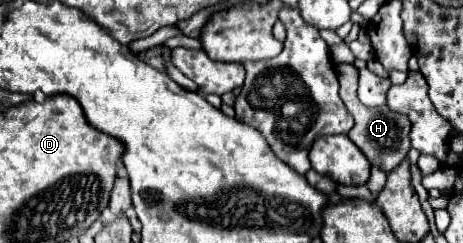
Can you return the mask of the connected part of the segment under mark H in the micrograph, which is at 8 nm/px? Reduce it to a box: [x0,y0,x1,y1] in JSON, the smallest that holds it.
[336,64,410,196]

